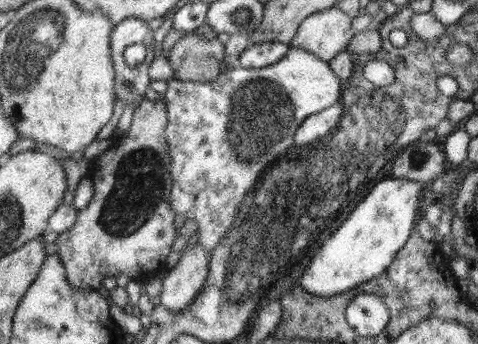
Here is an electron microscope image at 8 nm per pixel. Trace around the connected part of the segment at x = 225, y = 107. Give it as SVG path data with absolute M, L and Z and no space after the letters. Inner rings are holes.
M290 47L286 52L286 55L273 65L259 68L259 69L245 69L242 67L234 67L232 70L224 72L222 75L216 77L211 82L199 82L199 81L180 81L170 80L167 82L168 87L164 94L167 106L167 126L165 129L165 138L168 144L168 151L171 157L171 176L173 179L171 185L171 194L168 201L168 207L175 216L186 217L186 220L192 220L194 223L194 230L200 232L198 244L202 245L206 249L207 253L211 251L227 236L232 224L235 224L238 213L240 213L240 205L245 195L249 192L250 188L257 183L258 175L260 171L270 165L272 161L279 159L281 155L284 155L290 146L294 145L294 136L297 127L308 116L313 116L314 113L321 112L323 109L329 108L330 105L340 102L341 90L345 86L336 75L332 72L332 69L328 67L329 63L324 63L322 59L318 59L313 53L310 53L307 49Z

